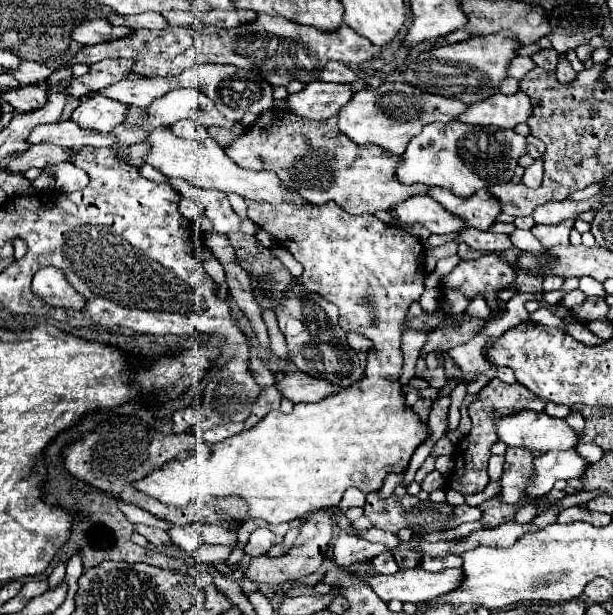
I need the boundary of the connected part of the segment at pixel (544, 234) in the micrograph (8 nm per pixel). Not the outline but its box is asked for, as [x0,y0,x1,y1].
[531,219,575,247]

